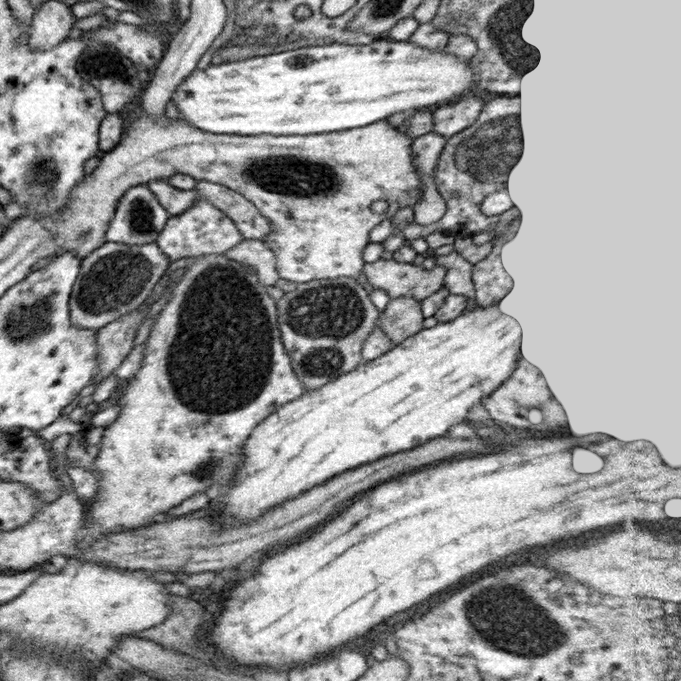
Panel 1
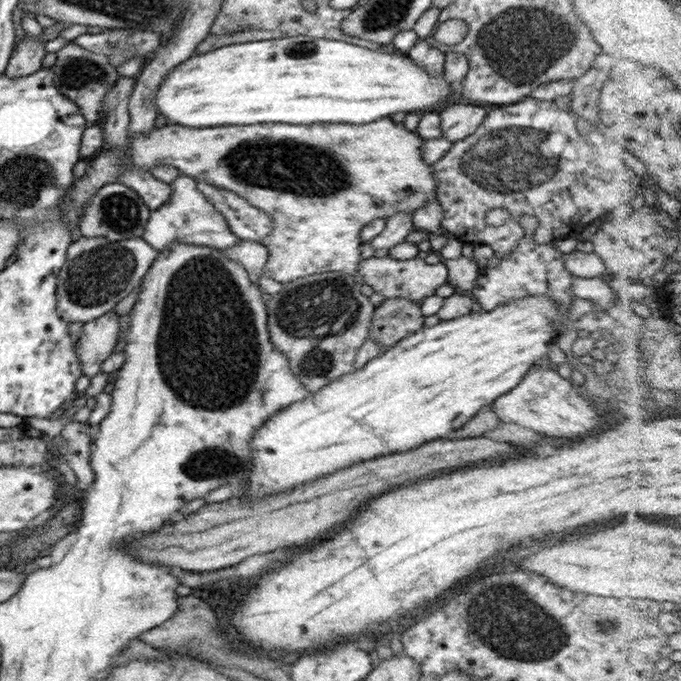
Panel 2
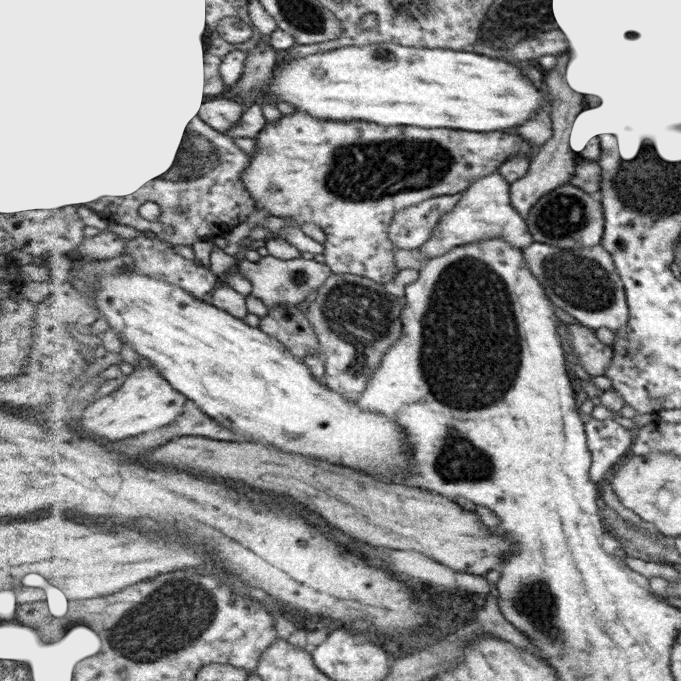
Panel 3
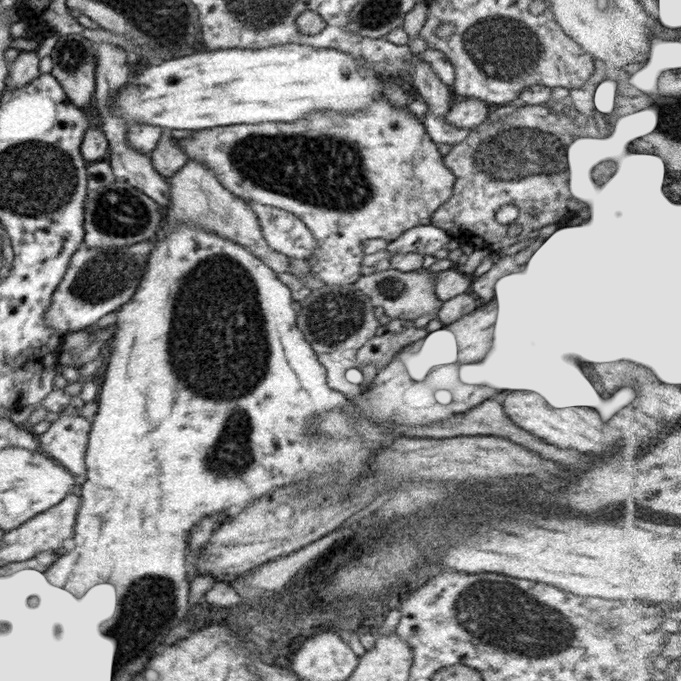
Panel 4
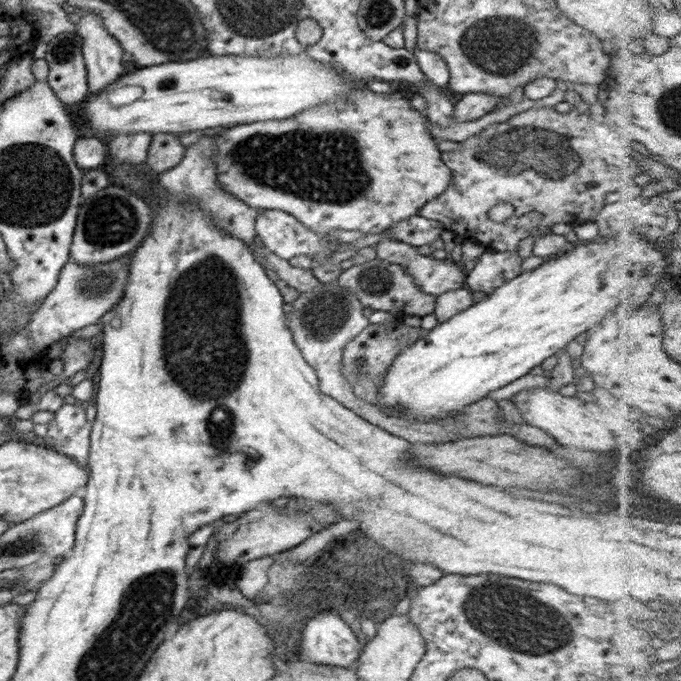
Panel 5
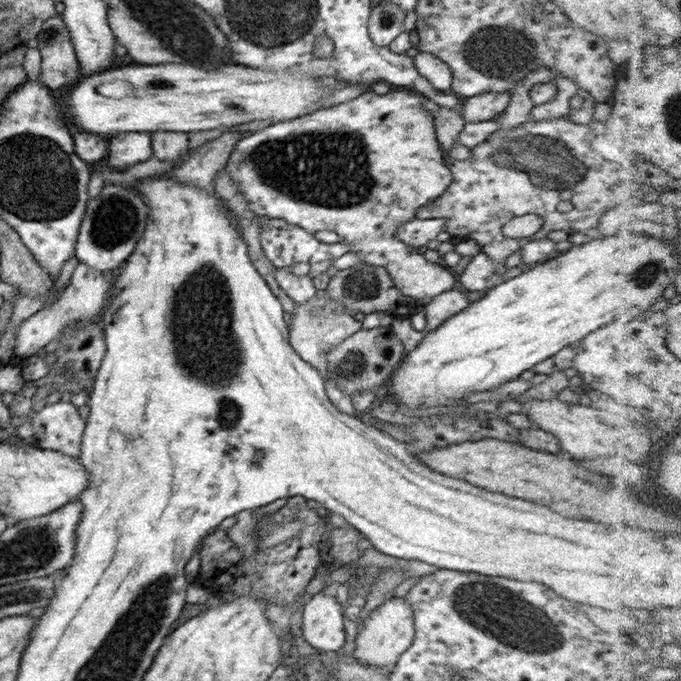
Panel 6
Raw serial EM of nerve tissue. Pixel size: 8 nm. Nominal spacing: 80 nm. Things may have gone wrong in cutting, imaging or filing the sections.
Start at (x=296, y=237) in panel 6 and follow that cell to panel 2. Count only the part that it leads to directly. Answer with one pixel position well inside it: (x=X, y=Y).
(x=248, y=222)

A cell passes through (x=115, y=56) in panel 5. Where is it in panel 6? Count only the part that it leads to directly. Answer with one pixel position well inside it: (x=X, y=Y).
(x=85, y=16)

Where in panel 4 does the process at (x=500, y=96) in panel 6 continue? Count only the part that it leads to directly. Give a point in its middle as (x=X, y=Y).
(x=468, y=114)

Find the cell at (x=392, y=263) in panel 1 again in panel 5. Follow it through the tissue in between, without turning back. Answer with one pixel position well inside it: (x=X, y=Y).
(x=384, y=286)

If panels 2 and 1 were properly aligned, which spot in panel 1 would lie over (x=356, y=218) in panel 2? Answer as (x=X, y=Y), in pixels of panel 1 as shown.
(x=359, y=223)

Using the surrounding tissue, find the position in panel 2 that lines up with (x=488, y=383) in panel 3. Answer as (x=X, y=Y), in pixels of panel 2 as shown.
(x=188, y=380)

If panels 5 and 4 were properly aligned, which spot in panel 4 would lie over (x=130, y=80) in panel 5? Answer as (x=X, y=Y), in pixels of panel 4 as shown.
(x=131, y=79)

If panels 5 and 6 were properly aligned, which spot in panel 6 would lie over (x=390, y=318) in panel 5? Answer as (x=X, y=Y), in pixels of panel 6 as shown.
(x=382, y=320)

